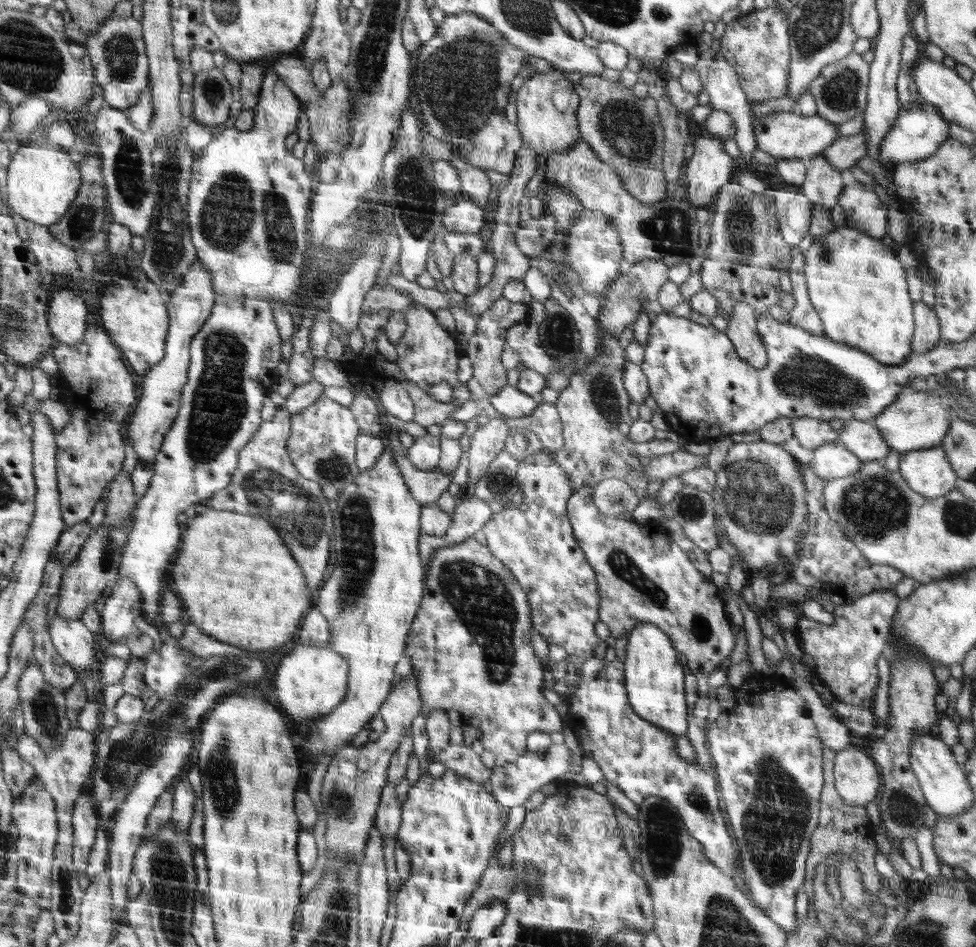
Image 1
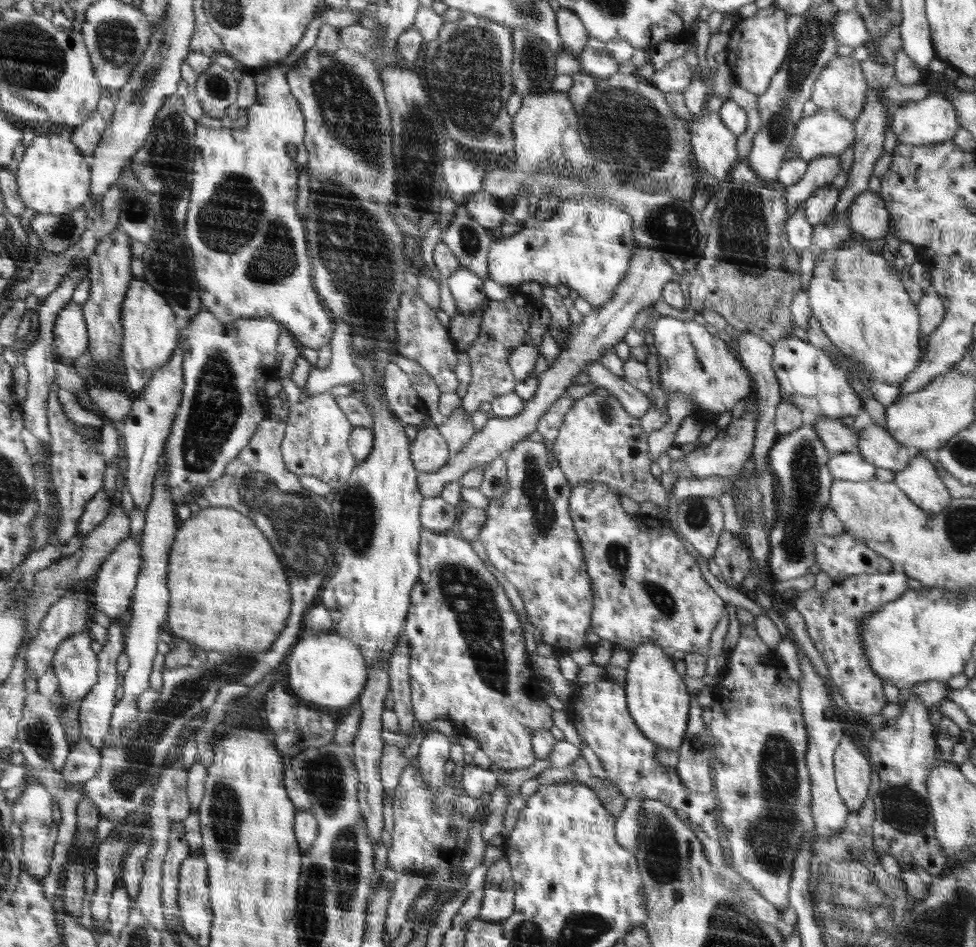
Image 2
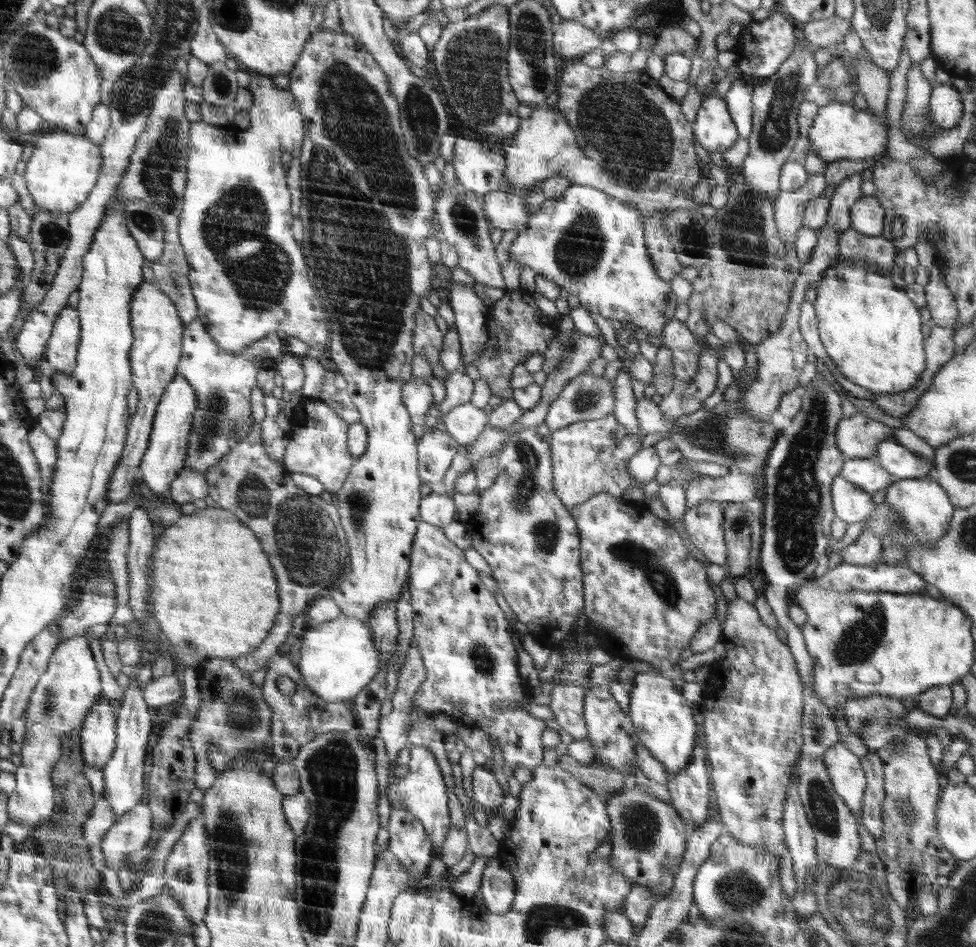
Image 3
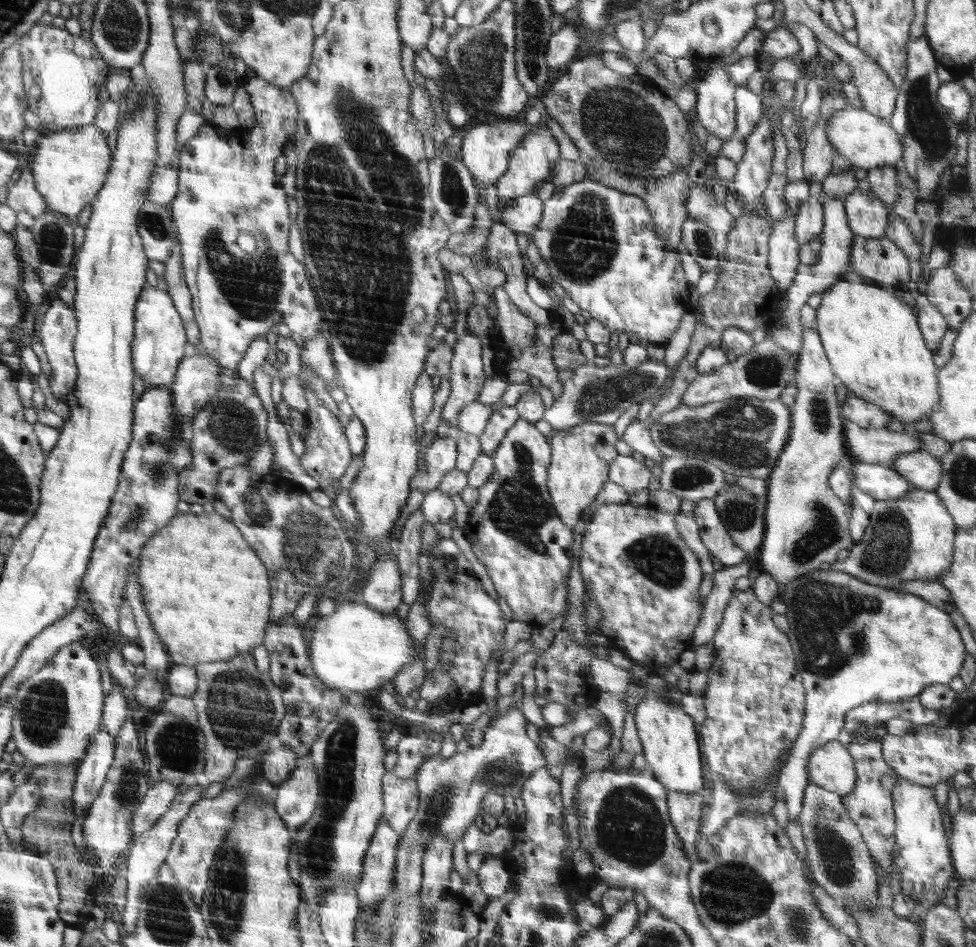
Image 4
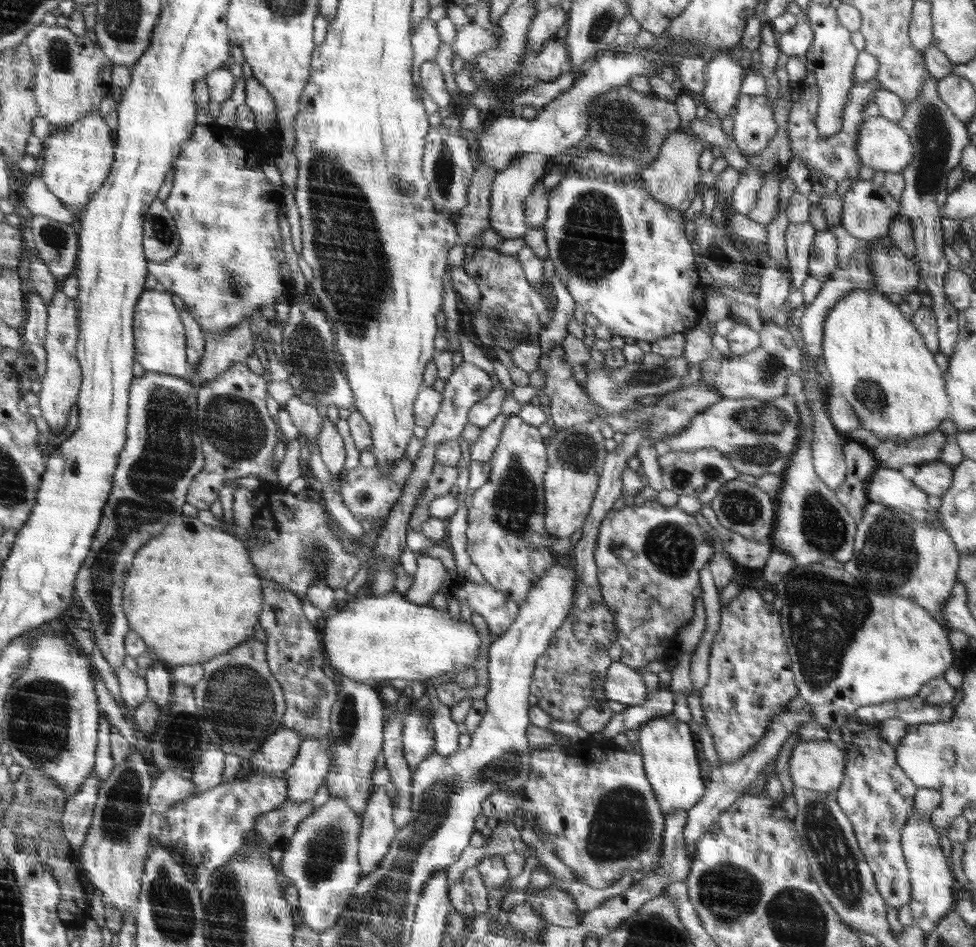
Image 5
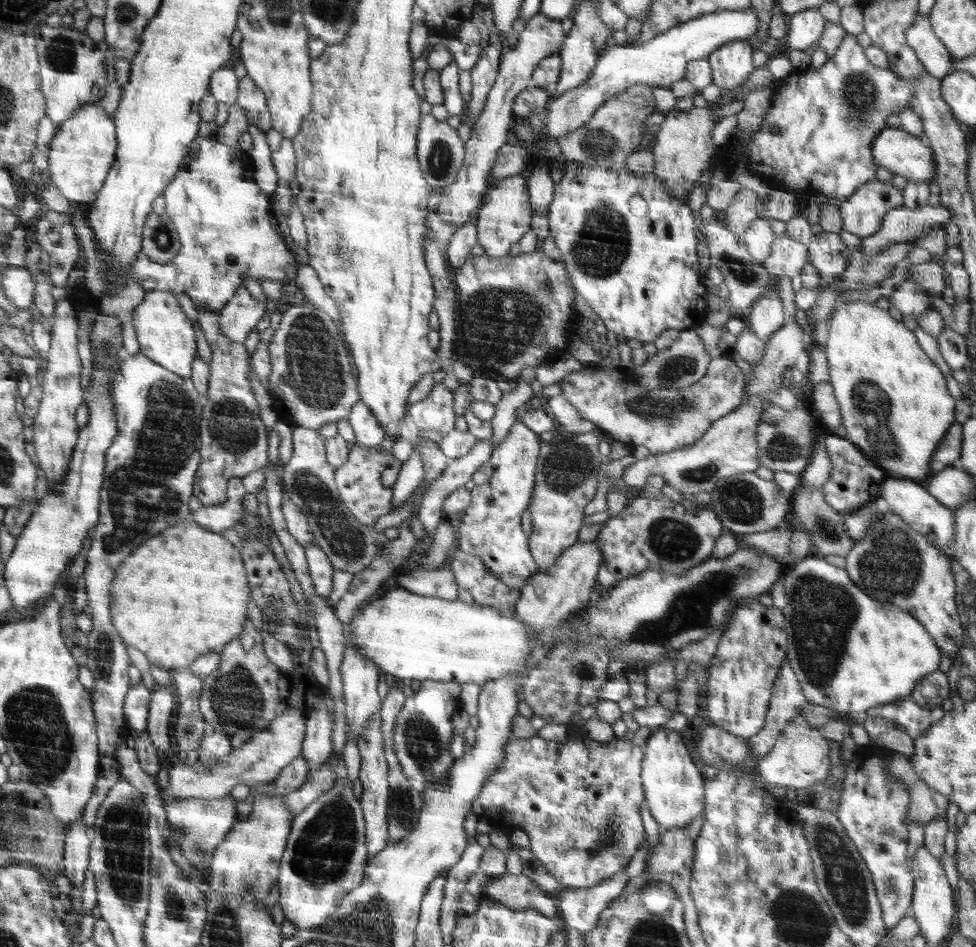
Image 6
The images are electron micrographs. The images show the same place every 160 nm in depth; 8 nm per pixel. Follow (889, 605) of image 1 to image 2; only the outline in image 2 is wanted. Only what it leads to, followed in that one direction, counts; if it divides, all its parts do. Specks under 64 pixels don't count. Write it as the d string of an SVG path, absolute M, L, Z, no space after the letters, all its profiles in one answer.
M896 567L890 572L853 574L844 578L844 582L835 582L821 596L813 587L801 593L795 601L794 613L804 618L810 638L826 662L836 690L843 696L848 708L859 714L879 714L887 705L883 682L871 669L861 647L863 635L859 631L859 624L866 615L880 610L882 605L909 591L906 584L908 579L907 574Z

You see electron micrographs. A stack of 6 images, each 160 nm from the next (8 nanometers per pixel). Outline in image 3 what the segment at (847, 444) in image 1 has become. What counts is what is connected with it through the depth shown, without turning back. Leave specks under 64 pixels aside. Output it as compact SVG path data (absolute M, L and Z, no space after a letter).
M892 439L878 445L874 458L895 479L934 476L933 464L928 459L915 455Z

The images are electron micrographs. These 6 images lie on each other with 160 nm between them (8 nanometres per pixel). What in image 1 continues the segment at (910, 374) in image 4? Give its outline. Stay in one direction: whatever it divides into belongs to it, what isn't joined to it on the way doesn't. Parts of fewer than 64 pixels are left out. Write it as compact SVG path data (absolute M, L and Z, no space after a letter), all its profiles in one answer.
M842 226L836 228L832 232L829 232L828 234L816 237L812 246L810 246L810 248L806 251L804 259L805 281L809 294L809 300L821 320L824 333L826 333L825 337L833 342L838 342L860 350L861 352L872 356L872 358L875 358L878 362L884 365L900 365L904 363L904 360L912 354L910 344L913 338L915 324L913 318L913 301L910 299L907 287L905 268L902 267L902 263L896 259L896 250L894 248L884 246L880 239L872 238L871 235L856 229L854 226L852 228Z

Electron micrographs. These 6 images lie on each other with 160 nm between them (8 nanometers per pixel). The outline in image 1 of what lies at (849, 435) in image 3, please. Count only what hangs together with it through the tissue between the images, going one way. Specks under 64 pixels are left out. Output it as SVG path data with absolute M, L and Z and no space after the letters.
M802 417L792 421L793 437L798 439L804 449L822 447L824 444L837 443L839 431L830 427L829 421L812 417Z

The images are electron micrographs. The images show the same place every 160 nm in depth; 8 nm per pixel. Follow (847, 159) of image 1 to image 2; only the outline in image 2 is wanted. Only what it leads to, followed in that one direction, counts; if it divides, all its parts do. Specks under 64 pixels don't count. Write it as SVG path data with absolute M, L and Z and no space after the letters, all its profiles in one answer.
M827 154L807 161L807 171L804 176L783 192L787 215L795 212L799 206L804 206L804 201L820 187L831 185L840 171L840 154Z

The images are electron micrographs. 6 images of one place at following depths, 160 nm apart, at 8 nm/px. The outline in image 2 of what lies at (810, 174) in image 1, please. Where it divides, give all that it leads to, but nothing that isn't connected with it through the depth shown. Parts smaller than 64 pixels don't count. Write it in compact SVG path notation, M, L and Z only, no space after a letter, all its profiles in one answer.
M832 185L820 187L810 198L804 201L806 220L814 227L829 222L835 215L835 206L839 199L838 189Z

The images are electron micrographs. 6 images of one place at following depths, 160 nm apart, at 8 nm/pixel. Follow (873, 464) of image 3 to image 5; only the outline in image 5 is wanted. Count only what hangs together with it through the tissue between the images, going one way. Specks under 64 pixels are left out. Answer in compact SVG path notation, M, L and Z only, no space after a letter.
M878 467L867 486L867 497L872 503L903 510L918 522L933 522L940 517L928 503L928 495L906 480L900 469Z

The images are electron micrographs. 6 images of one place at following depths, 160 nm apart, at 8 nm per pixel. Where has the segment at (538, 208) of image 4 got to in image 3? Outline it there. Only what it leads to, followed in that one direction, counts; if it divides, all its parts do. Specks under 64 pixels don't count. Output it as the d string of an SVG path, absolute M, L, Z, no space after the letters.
M498 190L489 192L482 198L485 200L483 211L493 228L518 232L527 229L529 214L532 214L528 209L526 194Z

